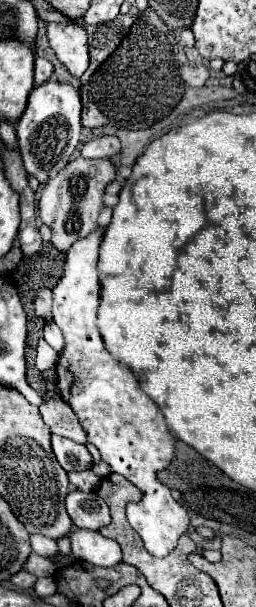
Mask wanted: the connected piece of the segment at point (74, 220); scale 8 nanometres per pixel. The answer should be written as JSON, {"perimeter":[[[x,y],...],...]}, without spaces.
{"perimeter":[[[78,157],[70,161],[52,181],[48,181],[48,185],[42,191],[38,211],[40,211],[40,219],[52,229],[52,245],[58,251],[66,253],[76,239],[86,237],[90,231],[98,227],[98,213],[102,209],[104,189],[108,183],[114,181],[114,177],[116,177],[116,169],[110,159],[90,161]]]}

